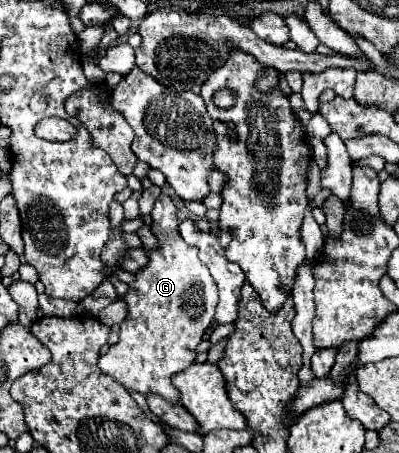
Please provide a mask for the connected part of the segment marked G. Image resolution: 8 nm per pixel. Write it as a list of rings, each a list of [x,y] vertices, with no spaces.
[[[161,193],[155,201],[155,209],[151,211],[153,217],[153,231],[159,239],[159,251],[149,253],[149,265],[137,273],[137,279],[129,285],[129,293],[123,295],[123,299],[129,305],[129,315],[121,323],[119,341],[109,347],[107,353],[99,359],[99,369],[113,377],[119,385],[123,385],[127,391],[137,391],[141,395],[159,395],[165,401],[173,405],[181,405],[179,391],[171,383],[171,377],[187,367],[191,367],[197,359],[197,345],[201,343],[209,323],[213,321],[215,307],[217,307],[217,285],[209,273],[209,269],[201,263],[197,257],[197,249],[193,245],[187,245],[179,235],[179,221],[177,221],[177,207],[173,199],[165,193]]]

